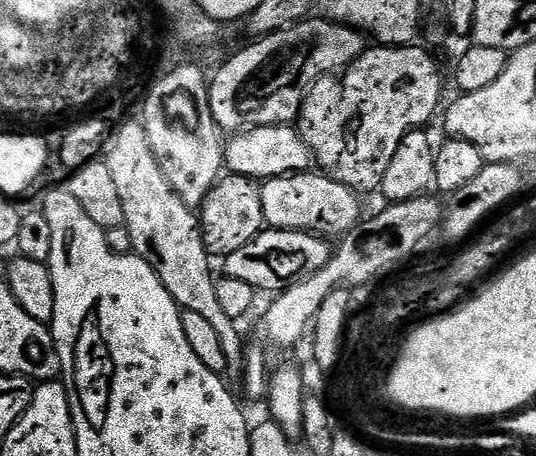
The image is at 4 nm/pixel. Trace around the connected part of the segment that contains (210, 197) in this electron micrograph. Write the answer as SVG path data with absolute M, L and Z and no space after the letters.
M227 173L215 181L200 206L203 244L211 257L224 258L240 246L248 246L264 230L262 206L258 202L259 185L246 176Z

